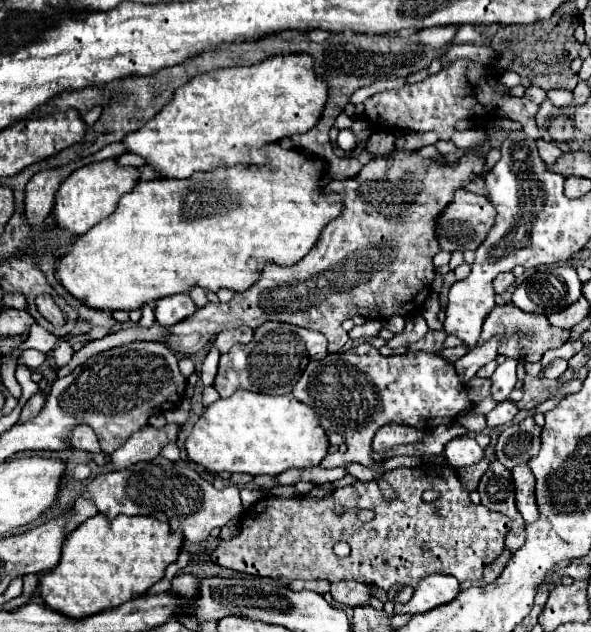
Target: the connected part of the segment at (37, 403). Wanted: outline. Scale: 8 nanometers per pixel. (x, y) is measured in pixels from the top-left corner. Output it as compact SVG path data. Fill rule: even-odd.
M34 393L34 395L32 395L28 401L26 401L26 405L22 407L20 421L28 421L28 419L36 417L36 415L40 413L40 409L42 409L44 401L46 401L46 395L44 395L44 393Z

